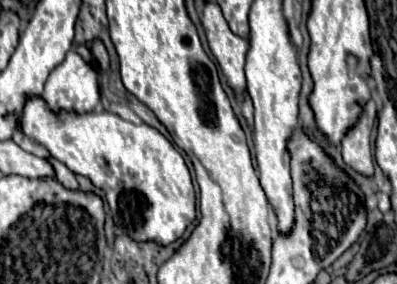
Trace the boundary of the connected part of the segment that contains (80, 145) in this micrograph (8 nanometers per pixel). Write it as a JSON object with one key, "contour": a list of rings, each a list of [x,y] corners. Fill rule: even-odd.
{"contour":[[[32,97],[24,105],[24,117],[20,129],[26,137],[44,145],[54,159],[64,163],[72,173],[84,175],[104,193],[106,205],[112,211],[114,223],[126,227],[126,235],[138,243],[152,241],[160,247],[172,245],[182,239],[188,225],[196,219],[196,193],[192,185],[190,171],[178,149],[154,127],[134,125],[110,111],[94,111],[86,115],[76,113],[52,113],[44,105],[42,97]]]}

